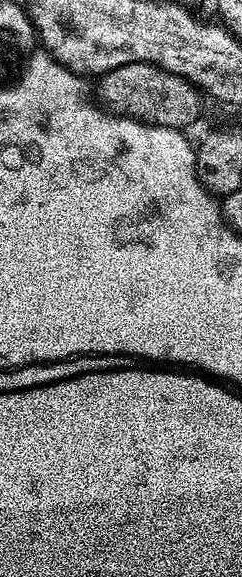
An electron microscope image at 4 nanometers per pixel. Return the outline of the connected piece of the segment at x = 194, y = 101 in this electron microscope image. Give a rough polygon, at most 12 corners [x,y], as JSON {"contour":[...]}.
{"contour":[[148,62],[99,75],[105,111],[183,131],[201,93]]}

